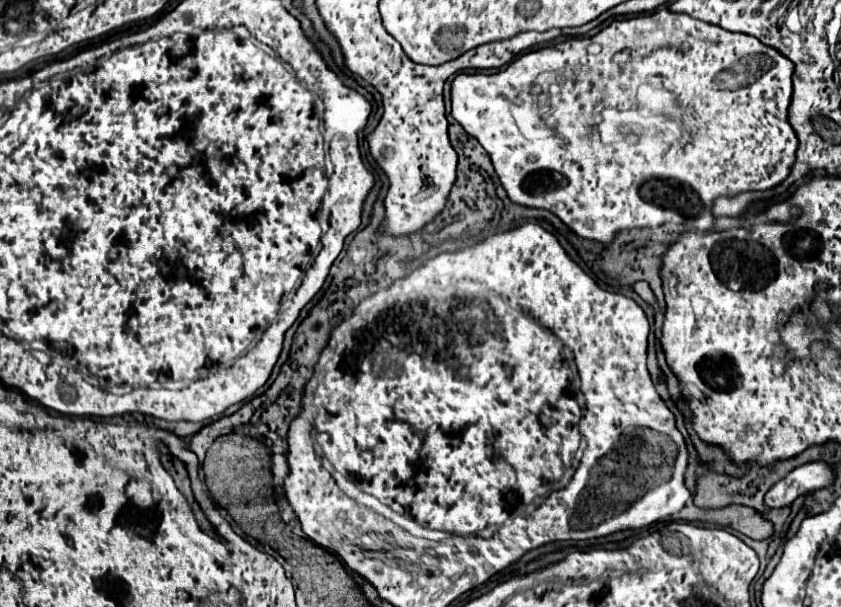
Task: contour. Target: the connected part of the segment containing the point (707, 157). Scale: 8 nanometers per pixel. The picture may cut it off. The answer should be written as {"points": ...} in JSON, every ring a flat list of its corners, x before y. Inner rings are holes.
{"points":[[665,7,653,11,653,14,643,15,629,19,614,20,603,31,599,31,595,37,585,37,583,39,567,39,561,41,553,47,541,47,535,51,529,51,521,57,517,57,513,63,509,63,503,71,493,73,493,75,483,75,483,73,461,73,457,75,457,79,453,81,453,89,451,89,451,115,459,121,459,125,471,135,475,137,485,151,489,153,495,173,499,175,509,199,513,203,525,205,525,207,537,207,537,209,547,209,553,215,557,215,569,229,573,229,579,237,585,239,593,239,593,241,601,241,601,243,611,243,613,235,623,231,623,229,631,229,631,227,659,227,663,223,677,223,683,225,687,229,701,229,707,231,713,225,713,213,711,213,711,203,715,197,719,195,735,195,741,191,765,191,775,187,777,183,781,183,787,175,789,175,789,167,793,165,793,153,797,149,797,135,793,133,793,127,789,123,787,117,787,109,791,103,791,93,793,93,793,83,791,83,791,75,793,75,793,63,789,63,789,59,785,59,779,51,773,51,771,47,763,45,759,39,749,37,745,33,729,33,723,27,711,25,711,23,703,23,697,21,685,13,671,13],[523,99,535,99,537,101,537,111,541,111,541,119,539,119,539,133,535,133,535,137,527,137,527,133,521,131,521,127,517,125,515,117,513,117,513,105,521,105],[639,101,651,108,651,113,647,113,645,121,641,123,639,129,631,129,631,127,621,127,621,141,603,145,599,141,599,135,595,133,595,123,601,121,599,115,593,113,595,105,601,103,603,107,617,107,619,111,627,111,631,107,639,109]]}

